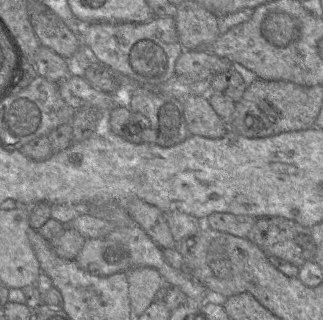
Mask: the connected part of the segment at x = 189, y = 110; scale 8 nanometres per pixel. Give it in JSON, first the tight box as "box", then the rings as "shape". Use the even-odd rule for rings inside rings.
{"box":[181,95,229,139],"shape":[[[190,95],[181,102],[190,135],[219,139],[229,131],[229,125],[218,116],[207,96]]]}

